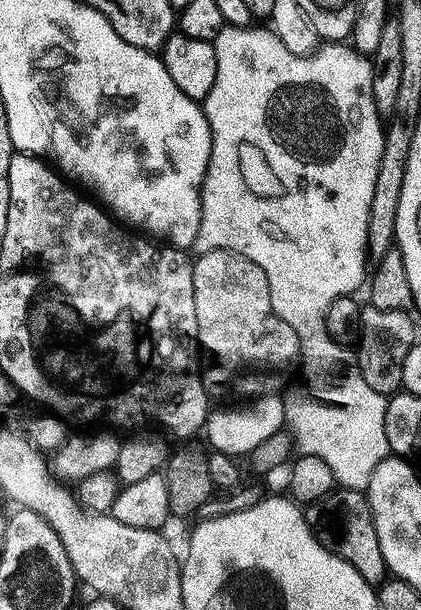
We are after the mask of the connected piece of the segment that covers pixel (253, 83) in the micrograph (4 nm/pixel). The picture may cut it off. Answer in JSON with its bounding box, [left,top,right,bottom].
[193,26,392,491]

